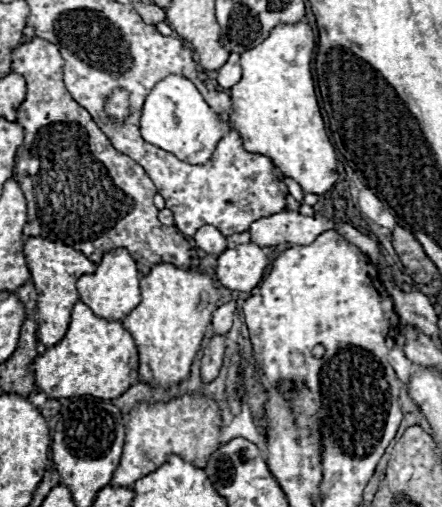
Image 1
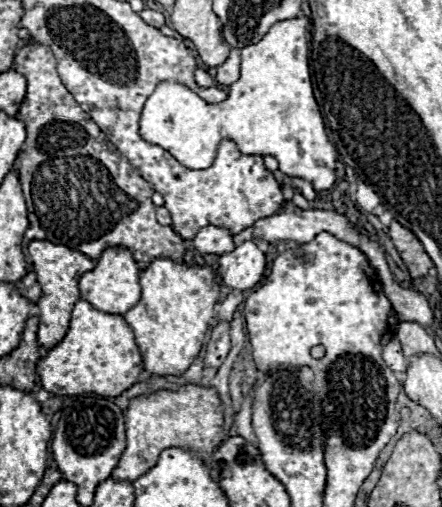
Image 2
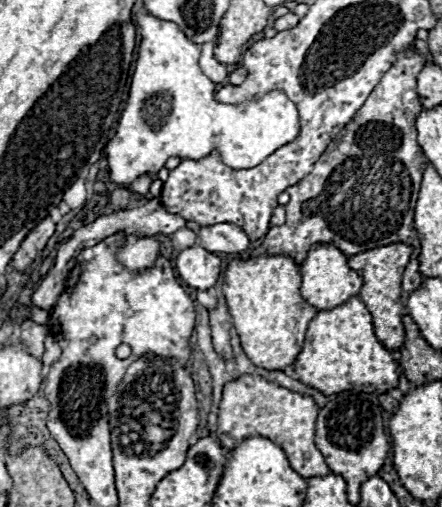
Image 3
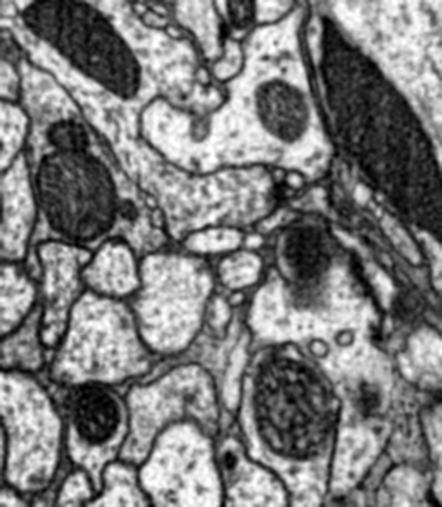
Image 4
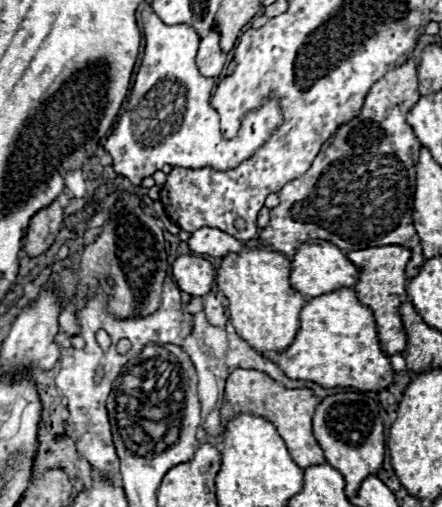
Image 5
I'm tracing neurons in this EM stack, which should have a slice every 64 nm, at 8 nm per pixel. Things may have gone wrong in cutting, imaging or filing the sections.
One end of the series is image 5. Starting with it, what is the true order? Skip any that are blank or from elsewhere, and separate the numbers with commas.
5, 4, 3, 2, 1

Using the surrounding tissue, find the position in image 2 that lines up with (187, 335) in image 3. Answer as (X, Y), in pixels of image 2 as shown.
(254, 335)

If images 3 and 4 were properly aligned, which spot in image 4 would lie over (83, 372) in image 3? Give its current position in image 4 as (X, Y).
(359, 370)

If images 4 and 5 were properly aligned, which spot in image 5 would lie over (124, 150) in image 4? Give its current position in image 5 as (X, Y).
(303, 145)

